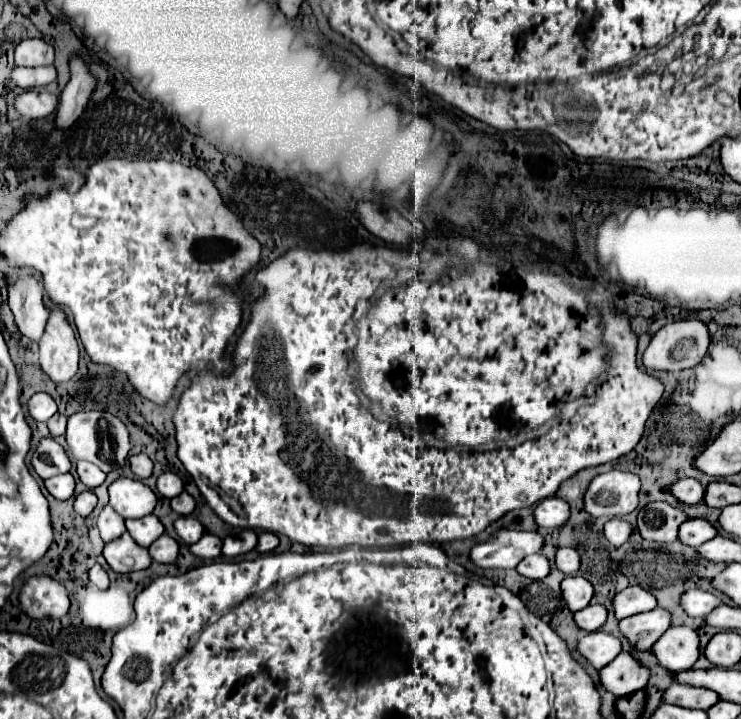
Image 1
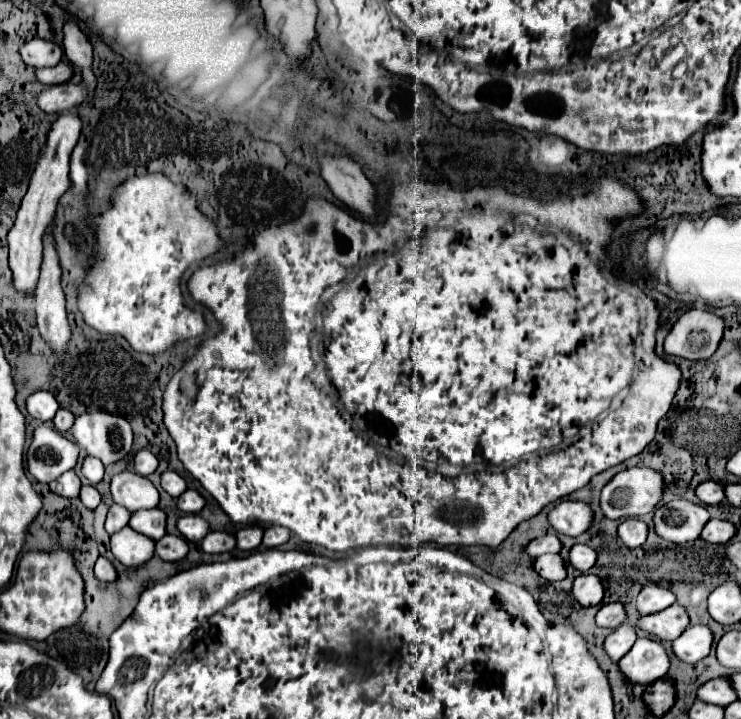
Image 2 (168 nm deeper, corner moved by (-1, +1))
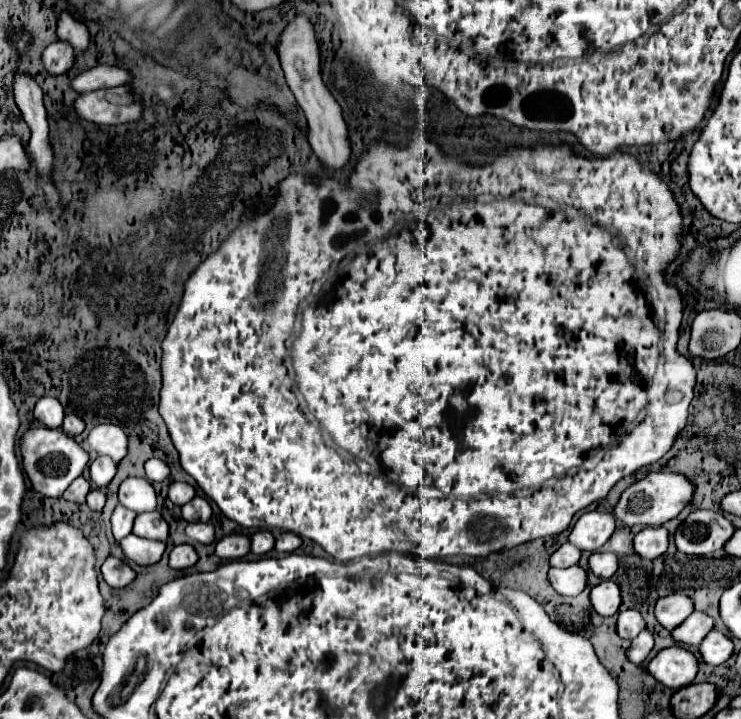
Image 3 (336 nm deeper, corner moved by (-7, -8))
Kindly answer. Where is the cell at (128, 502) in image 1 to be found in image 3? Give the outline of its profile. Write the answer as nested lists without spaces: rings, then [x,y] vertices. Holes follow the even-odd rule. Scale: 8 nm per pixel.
[[[138,477],[124,479],[118,491],[118,497],[124,507],[136,513],[156,509],[156,493],[154,493],[154,487],[146,479],[138,479]]]

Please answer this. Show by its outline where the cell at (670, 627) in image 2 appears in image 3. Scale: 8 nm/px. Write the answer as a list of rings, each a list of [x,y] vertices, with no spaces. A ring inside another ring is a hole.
[[[694,611],[678,629],[672,631],[672,637],[678,643],[686,645],[700,645],[700,641],[714,629],[714,619],[702,611]]]

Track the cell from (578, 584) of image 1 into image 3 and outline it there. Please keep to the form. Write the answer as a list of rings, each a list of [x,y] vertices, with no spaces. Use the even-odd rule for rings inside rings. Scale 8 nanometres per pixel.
[[[612,579],[598,583],[598,585],[592,587],[592,591],[590,591],[590,601],[592,601],[592,607],[594,607],[594,611],[596,611],[598,615],[602,615],[602,617],[616,615],[620,603],[622,603],[618,583],[614,583]]]

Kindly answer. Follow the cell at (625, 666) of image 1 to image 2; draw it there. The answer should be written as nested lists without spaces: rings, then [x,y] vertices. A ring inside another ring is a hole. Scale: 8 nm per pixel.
[[[638,638],[630,652],[622,656],[618,666],[628,682],[648,686],[666,676],[670,660],[660,642],[650,638]]]

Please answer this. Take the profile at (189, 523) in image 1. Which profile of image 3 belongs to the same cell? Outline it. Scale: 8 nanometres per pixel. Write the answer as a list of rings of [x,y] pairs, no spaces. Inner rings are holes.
[[[188,523],[186,535],[198,543],[212,543],[214,541],[214,527],[210,523]]]

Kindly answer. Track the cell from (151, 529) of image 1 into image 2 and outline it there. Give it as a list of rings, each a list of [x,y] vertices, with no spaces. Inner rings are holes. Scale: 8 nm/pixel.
[[[158,508],[138,510],[132,514],[128,526],[152,540],[160,540],[166,534],[166,514]]]

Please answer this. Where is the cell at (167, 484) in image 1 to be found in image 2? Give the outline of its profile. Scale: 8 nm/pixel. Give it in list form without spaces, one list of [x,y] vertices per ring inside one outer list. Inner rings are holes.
[[[164,472],[162,474],[162,488],[172,496],[178,498],[184,490],[186,490],[186,482],[182,476],[178,476],[176,472]]]

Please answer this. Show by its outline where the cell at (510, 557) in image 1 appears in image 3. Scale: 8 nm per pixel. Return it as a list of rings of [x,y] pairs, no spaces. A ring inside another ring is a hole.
[[[564,543],[564,545],[552,555],[550,565],[552,565],[552,567],[572,567],[572,565],[578,565],[580,555],[582,555],[582,551],[576,549],[572,543]]]

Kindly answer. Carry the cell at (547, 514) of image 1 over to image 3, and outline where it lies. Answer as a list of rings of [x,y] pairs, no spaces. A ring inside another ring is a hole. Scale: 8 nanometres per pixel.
[[[584,513],[570,533],[570,543],[582,551],[598,551],[612,537],[614,529],[616,517],[612,513]]]

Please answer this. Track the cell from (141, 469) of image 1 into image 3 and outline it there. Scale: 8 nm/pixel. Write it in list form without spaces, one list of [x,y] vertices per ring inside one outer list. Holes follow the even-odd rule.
[[[148,459],[146,461],[146,479],[148,481],[164,481],[170,477],[170,469],[162,459]]]

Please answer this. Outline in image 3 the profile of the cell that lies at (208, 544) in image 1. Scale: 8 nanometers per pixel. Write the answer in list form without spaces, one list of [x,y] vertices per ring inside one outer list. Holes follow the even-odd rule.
[[[226,535],[216,543],[216,555],[226,559],[242,559],[250,551],[250,539],[246,535]]]

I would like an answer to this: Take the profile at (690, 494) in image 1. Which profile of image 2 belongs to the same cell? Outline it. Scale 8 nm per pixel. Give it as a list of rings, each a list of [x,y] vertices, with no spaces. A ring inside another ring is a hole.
[[[702,482],[696,486],[696,498],[704,504],[720,504],[724,500],[724,486],[718,482]]]

